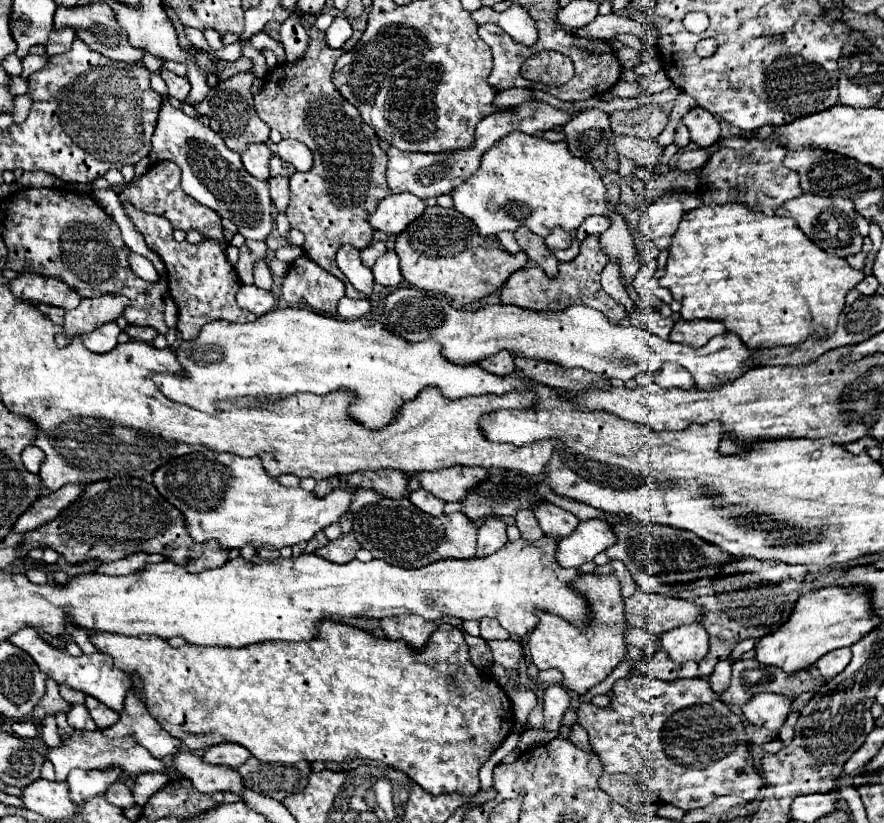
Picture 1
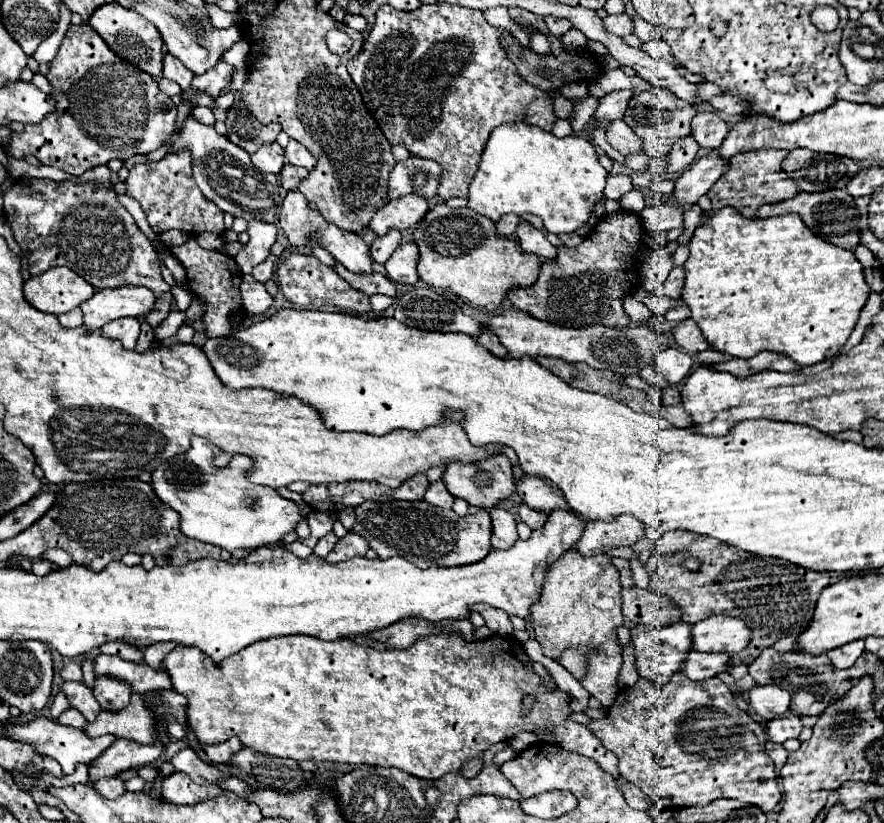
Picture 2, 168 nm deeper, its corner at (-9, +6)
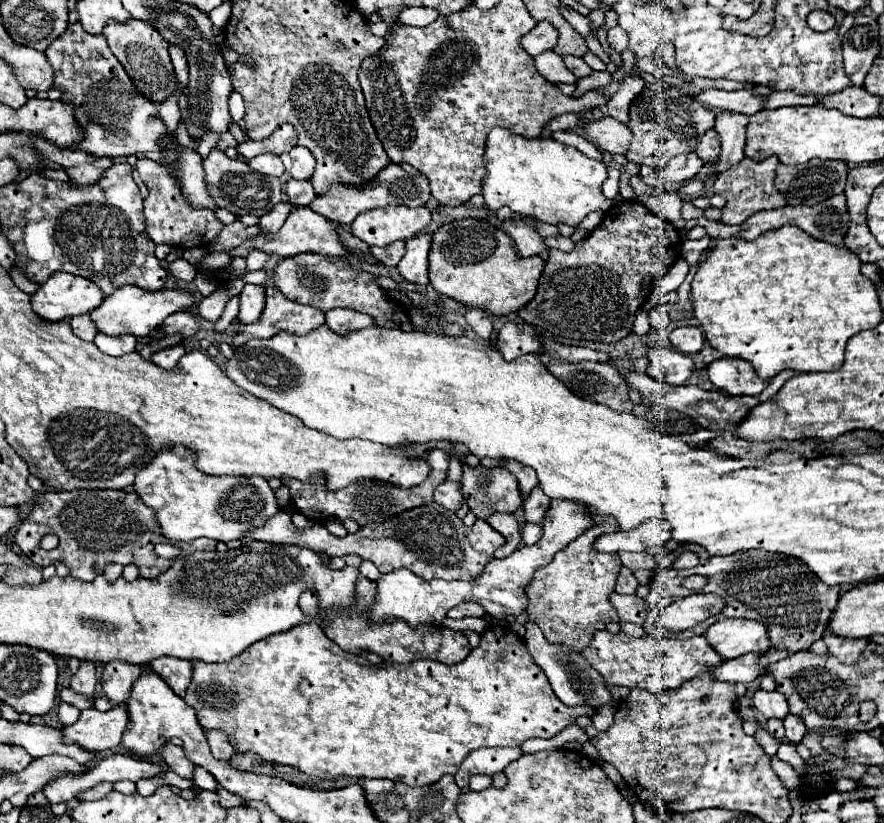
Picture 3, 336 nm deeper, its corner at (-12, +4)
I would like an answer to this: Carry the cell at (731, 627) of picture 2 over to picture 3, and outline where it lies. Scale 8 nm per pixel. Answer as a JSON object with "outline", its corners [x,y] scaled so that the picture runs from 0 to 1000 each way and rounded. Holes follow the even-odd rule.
{"outline":[[[821,751],[801,763],[799,770],[805,787],[819,800],[828,802],[846,792],[867,792],[871,787],[869,763],[862,756]]]}

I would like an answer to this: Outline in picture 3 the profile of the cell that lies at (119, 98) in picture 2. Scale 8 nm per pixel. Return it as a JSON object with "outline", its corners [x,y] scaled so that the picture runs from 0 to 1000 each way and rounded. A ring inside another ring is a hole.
{"outline":[[[84,27],[77,32],[72,44],[68,44],[66,49],[61,49],[59,56],[54,56],[52,68],[61,83],[61,102],[59,104],[70,112],[70,119],[68,119],[70,124],[77,124],[84,129],[86,146],[90,148],[90,153],[97,160],[97,168],[90,175],[86,175],[88,182],[100,182],[104,190],[127,190],[127,192],[181,182],[179,170],[181,170],[181,165],[188,165],[188,153],[179,143],[179,129],[172,126],[170,122],[163,122],[154,112],[154,104],[145,95],[145,90],[140,87],[140,83],[131,73],[131,68],[127,68],[124,58],[120,53],[120,46],[115,41],[113,44],[100,41],[100,39],[95,39],[90,27]]]}

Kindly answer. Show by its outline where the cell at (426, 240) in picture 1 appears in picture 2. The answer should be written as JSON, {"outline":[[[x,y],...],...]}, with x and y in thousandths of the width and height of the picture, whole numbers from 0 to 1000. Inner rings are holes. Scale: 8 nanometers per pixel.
{"outline":[[[497,245],[479,262],[467,282],[467,294],[474,301],[472,333],[481,345],[510,352],[526,367],[553,379],[564,374],[580,348],[603,345],[612,326],[610,313],[587,304],[580,289],[574,289],[571,299],[571,289],[562,284],[553,265],[533,253],[508,253],[503,245]]]}

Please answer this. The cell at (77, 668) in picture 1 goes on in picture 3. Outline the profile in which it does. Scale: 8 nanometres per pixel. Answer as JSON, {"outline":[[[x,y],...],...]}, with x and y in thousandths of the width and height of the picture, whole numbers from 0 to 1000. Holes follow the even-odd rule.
{"outline":[[[183,797],[172,802],[170,812],[186,824],[186,829],[204,846],[210,846],[210,836],[217,826],[217,804],[215,802],[199,802],[192,797]]]}

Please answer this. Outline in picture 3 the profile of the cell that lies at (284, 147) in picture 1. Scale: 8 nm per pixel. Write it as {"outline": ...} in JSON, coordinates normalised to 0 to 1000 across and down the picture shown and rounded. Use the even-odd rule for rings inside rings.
{"outline":[[[335,177],[328,185],[330,192],[330,207],[328,207],[328,216],[333,219],[351,219],[353,209],[355,209],[355,190],[348,180],[344,177]]]}

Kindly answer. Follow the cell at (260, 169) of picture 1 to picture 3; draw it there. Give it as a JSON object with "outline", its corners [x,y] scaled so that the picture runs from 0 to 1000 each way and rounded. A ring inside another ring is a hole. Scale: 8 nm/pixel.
{"outline":[[[294,187],[285,194],[281,194],[281,202],[294,211],[305,211],[305,214],[321,211],[321,199],[319,199],[317,190],[312,190],[312,187]]]}

